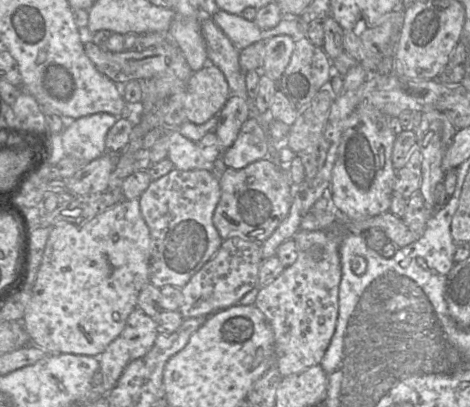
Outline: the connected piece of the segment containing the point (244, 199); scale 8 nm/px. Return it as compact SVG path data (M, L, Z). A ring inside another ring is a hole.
M272 158L260 159L242 169L227 168L219 184L221 197L213 224L223 240L239 235L251 242L263 243L286 218L293 203L287 167Z

